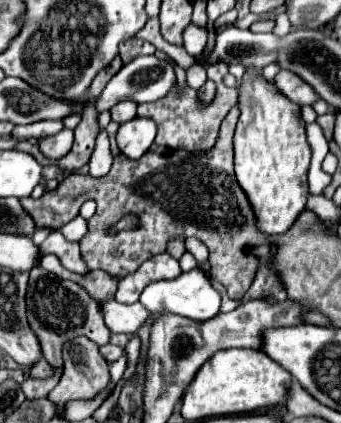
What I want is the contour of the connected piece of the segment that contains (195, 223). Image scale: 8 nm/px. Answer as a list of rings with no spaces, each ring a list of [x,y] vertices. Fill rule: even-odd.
[[[226,116],[218,134],[218,142],[214,148],[208,152],[188,152],[188,150],[174,150],[170,154],[158,154],[158,152],[146,152],[142,160],[128,160],[124,154],[114,156],[114,164],[110,172],[102,178],[94,178],[90,174],[68,174],[56,190],[44,192],[42,198],[32,200],[32,198],[22,198],[20,204],[22,208],[32,216],[36,228],[48,226],[48,228],[62,228],[62,220],[68,222],[76,216],[76,210],[80,208],[82,202],[94,200],[98,204],[96,214],[88,220],[88,234],[82,238],[82,258],[90,270],[102,268],[106,272],[114,272],[114,276],[128,276],[134,272],[142,262],[146,262],[150,256],[166,252],[166,244],[170,242],[172,236],[194,236],[202,240],[210,252],[210,278],[224,284],[228,290],[228,296],[232,300],[240,300],[246,290],[250,288],[258,266],[260,258],[244,252],[248,248],[246,232],[256,232],[256,216],[252,210],[252,204],[246,198],[246,192],[240,188],[236,176],[234,176],[234,166],[232,166],[232,136],[236,128],[236,120],[232,116]],[[124,214],[138,214],[140,216],[140,226],[136,230],[122,230],[116,234],[108,234],[106,230],[112,228]]]

